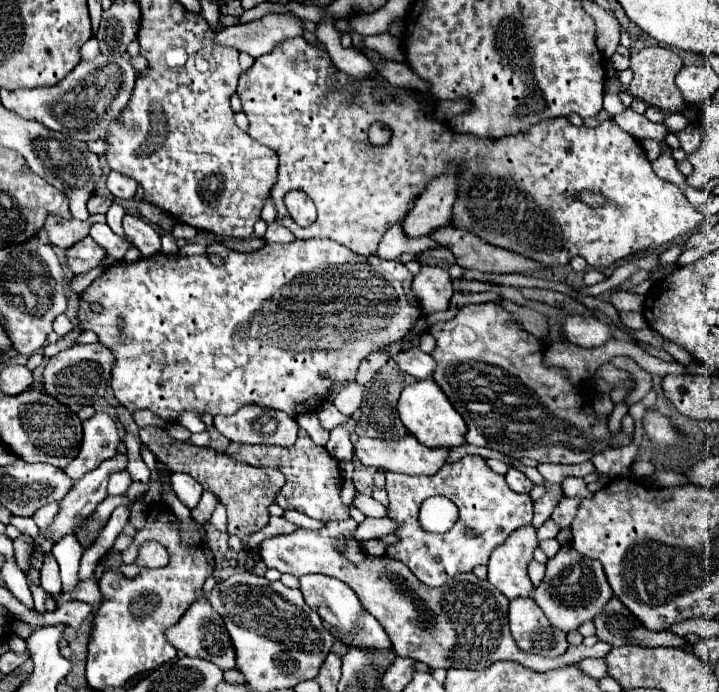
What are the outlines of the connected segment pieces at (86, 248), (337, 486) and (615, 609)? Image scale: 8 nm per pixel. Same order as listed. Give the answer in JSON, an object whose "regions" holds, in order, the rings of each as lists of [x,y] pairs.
{"regions":[[[[90,237],[82,239],[80,243],[76,243],[74,247],[70,247],[66,251],[66,259],[68,259],[68,267],[72,273],[86,273],[94,267],[100,265],[100,261],[104,259],[106,251]]],[[[298,437],[298,441],[290,447],[230,443],[226,453],[248,465],[266,465],[266,467],[274,467],[274,469],[282,471],[286,475],[286,485],[282,487],[280,495],[276,497],[276,503],[280,507],[300,511],[300,513],[320,519],[320,521],[336,521],[336,519],[350,517],[348,507],[340,501],[342,475],[338,471],[338,461],[332,459],[332,455],[324,447],[316,445],[310,437]]],[[[612,597],[600,615],[594,619],[596,635],[600,641],[606,641],[614,647],[620,645],[640,645],[640,647],[682,647],[686,649],[686,641],[670,631],[648,631],[640,625],[638,619],[616,599]]]]}

